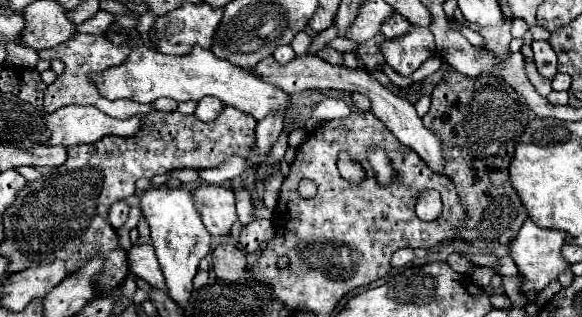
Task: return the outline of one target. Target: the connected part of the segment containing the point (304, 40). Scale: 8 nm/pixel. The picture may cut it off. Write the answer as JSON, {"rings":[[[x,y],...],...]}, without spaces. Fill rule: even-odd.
{"rings":[[[298,32],[298,36],[294,36],[294,40],[292,40],[290,46],[294,48],[294,52],[298,56],[304,56],[306,50],[308,50],[308,46],[310,46],[310,42],[312,42],[312,38],[306,32]]]}

